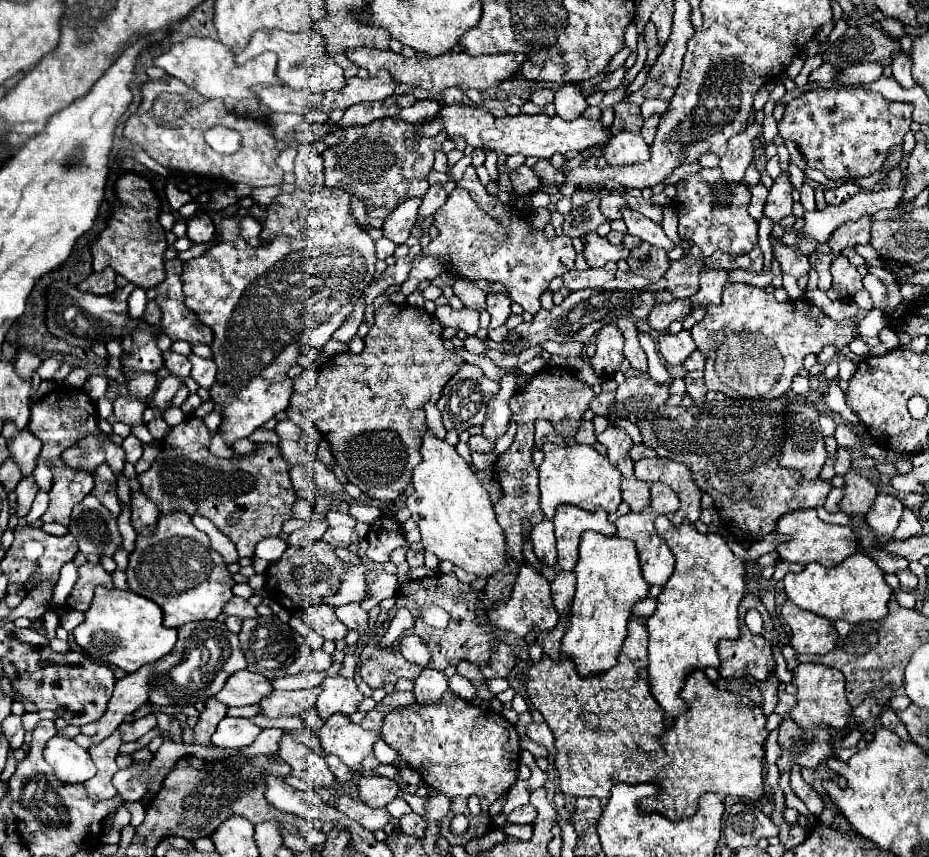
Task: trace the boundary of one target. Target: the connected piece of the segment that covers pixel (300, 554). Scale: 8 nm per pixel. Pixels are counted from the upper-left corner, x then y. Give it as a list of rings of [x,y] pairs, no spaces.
[[[324,540],[310,544],[304,550],[296,546],[288,546],[284,556],[276,564],[272,564],[268,570],[270,598],[282,604],[282,608],[286,610],[320,604],[324,596],[338,592],[344,572],[346,572],[346,564],[334,554],[334,548],[326,544]]]

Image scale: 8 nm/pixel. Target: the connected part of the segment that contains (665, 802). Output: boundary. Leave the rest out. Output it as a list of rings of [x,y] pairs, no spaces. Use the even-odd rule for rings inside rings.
[[[632,616],[628,622],[628,636],[618,656],[618,664],[608,672],[592,678],[580,678],[570,658],[554,662],[548,656],[530,668],[526,680],[528,698],[544,716],[554,734],[554,766],[560,776],[560,790],[570,796],[594,796],[598,800],[608,800],[610,788],[618,782],[633,785],[654,782],[661,787],[661,793],[639,801],[639,810],[643,813],[658,812],[670,820],[684,820],[686,816],[694,816],[698,810],[698,798],[706,792],[738,798],[742,802],[764,802],[770,798],[772,794],[766,790],[762,774],[764,742],[770,734],[766,730],[766,716],[762,706],[748,702],[746,696],[716,688],[704,672],[696,670],[688,676],[688,682],[682,690],[682,700],[688,702],[690,710],[678,716],[678,720],[666,728],[660,706],[652,702],[650,696],[646,673],[647,643],[648,632],[644,622]]]

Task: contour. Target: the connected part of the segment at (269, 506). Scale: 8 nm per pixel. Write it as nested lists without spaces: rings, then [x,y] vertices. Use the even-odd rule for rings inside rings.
[[[188,416],[188,420],[170,430],[160,446],[162,454],[158,454],[148,472],[138,474],[138,482],[146,496],[158,504],[160,514],[186,512],[188,516],[204,516],[236,544],[240,556],[254,556],[260,540],[278,536],[284,522],[294,518],[292,504],[296,496],[288,466],[274,444],[258,444],[254,454],[232,460],[216,458],[208,450],[208,436],[204,422]]]

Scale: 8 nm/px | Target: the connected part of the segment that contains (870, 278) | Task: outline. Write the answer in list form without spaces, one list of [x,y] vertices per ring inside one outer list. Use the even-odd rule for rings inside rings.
[[[867,274],[863,277],[862,282],[865,289],[870,292],[874,308],[884,310],[884,306],[886,306],[886,294],[888,294],[886,284],[880,278],[876,278],[874,274]]]

